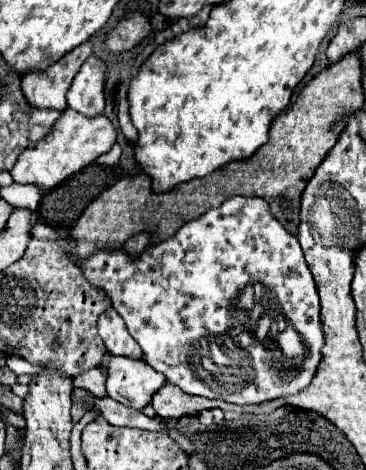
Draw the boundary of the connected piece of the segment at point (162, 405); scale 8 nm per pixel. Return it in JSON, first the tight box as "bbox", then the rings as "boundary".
{"bbox":[151,385,227,419],"boundary":[[[163,385],[151,399],[151,405],[155,409],[155,413],[161,419],[181,419],[185,415],[197,415],[203,409],[221,409],[227,411],[227,403],[225,401],[209,401],[205,397],[195,397],[195,395],[187,395],[183,393],[177,385]]]}

